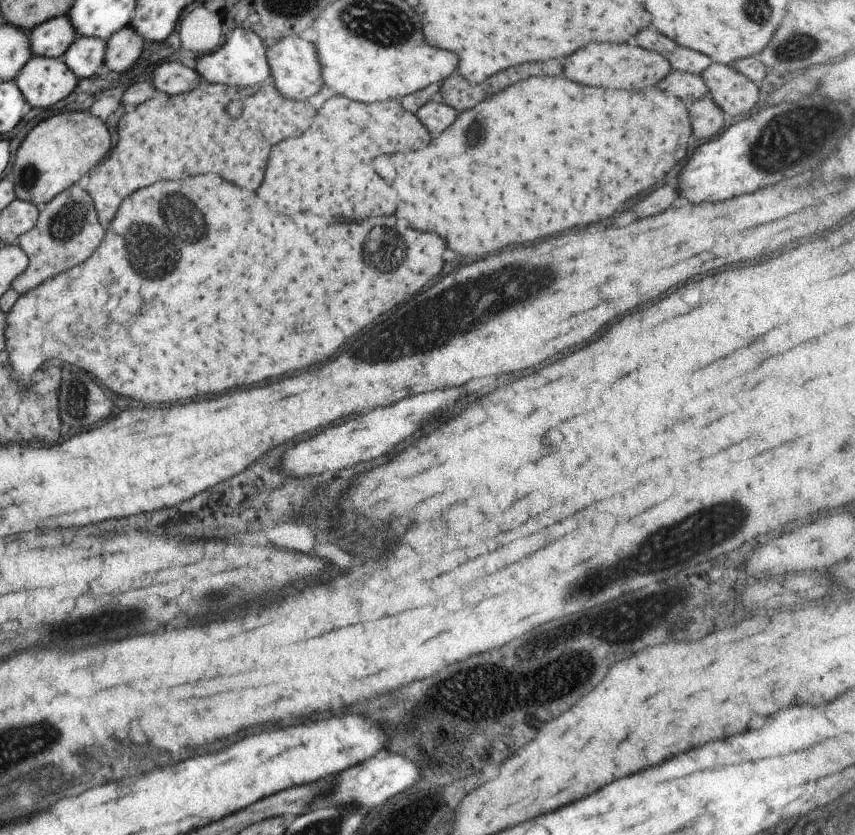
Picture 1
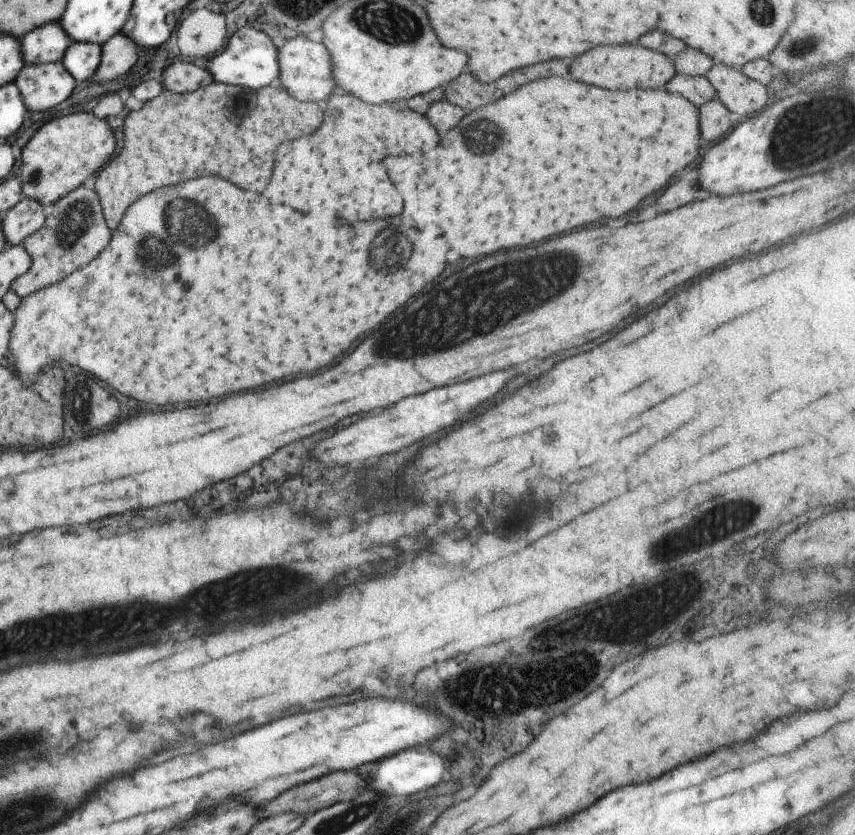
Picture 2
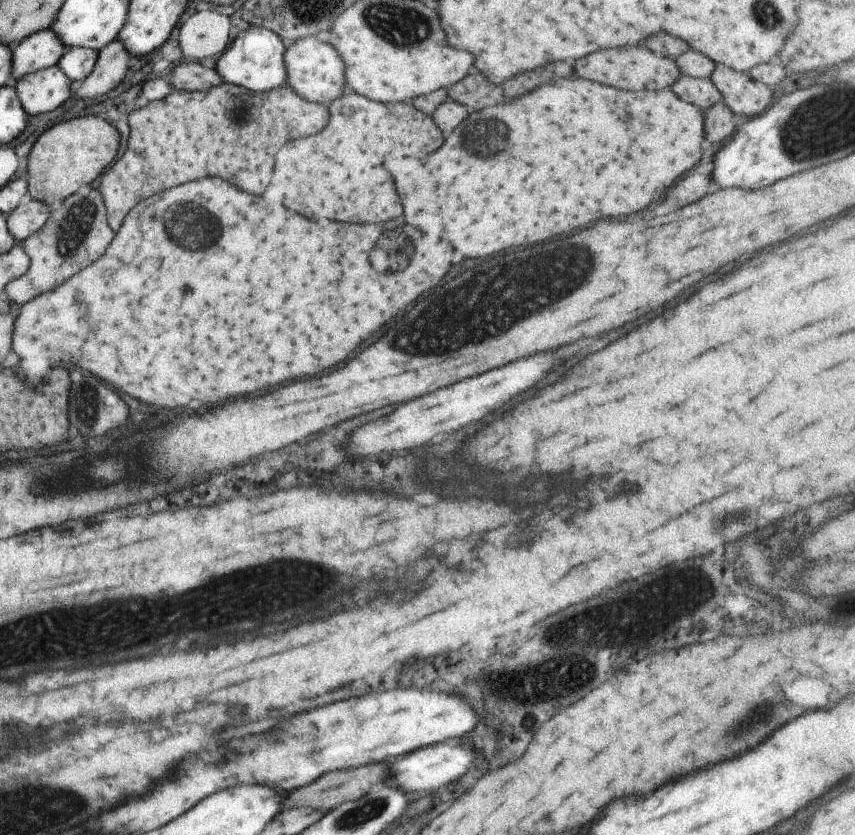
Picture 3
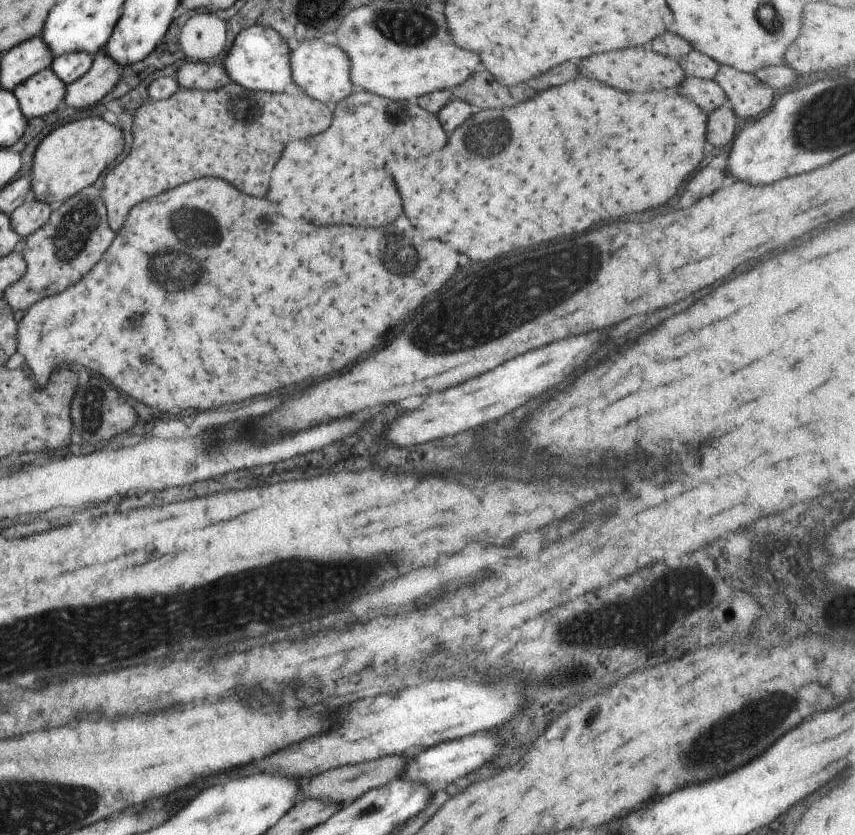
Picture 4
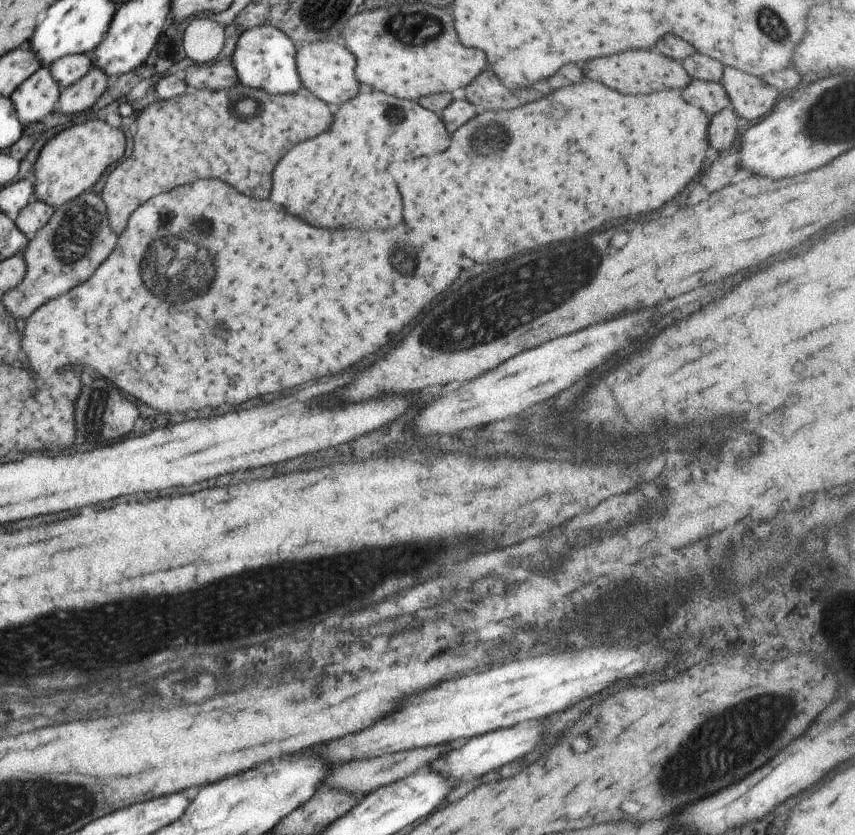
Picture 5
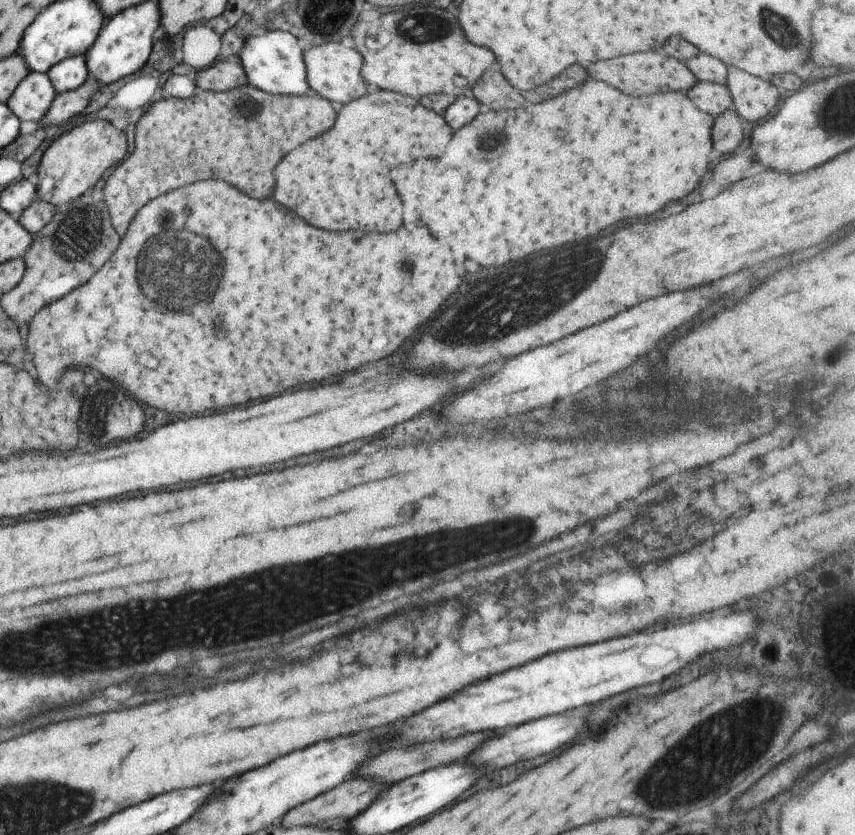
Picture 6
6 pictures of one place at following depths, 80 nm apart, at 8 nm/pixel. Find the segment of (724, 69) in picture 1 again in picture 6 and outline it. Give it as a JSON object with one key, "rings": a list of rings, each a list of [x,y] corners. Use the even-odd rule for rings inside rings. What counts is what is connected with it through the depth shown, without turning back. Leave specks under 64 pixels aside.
{"rings":[[[728,67],[725,85],[733,98],[734,110],[748,122],[762,122],[774,114],[780,93],[770,82],[736,67]]]}

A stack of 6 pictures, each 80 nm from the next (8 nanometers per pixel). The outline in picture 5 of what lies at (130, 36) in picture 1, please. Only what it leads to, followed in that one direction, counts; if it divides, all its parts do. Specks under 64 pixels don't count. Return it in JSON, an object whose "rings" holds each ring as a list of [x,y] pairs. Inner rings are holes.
{"rings":[[[92,66],[81,79],[61,89],[56,114],[86,113],[112,82],[100,67]]]}

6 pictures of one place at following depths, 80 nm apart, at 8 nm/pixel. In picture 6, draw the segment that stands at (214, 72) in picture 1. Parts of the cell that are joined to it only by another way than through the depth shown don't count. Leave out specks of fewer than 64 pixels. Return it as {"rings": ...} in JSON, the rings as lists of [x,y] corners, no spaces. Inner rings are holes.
{"rings":[[[274,30],[258,31],[250,35],[242,45],[239,59],[248,84],[268,92],[280,95],[306,95],[310,91],[307,83],[307,68],[303,46],[291,32]]]}

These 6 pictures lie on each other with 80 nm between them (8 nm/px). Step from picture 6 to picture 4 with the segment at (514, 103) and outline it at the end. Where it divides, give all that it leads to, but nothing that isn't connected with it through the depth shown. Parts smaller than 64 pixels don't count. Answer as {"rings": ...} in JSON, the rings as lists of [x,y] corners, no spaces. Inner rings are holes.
{"rings":[[[478,70],[476,74],[471,74],[462,84],[452,89],[452,93],[458,98],[471,106],[480,106],[480,110],[514,106],[508,88],[498,86],[498,82],[486,70]]]}

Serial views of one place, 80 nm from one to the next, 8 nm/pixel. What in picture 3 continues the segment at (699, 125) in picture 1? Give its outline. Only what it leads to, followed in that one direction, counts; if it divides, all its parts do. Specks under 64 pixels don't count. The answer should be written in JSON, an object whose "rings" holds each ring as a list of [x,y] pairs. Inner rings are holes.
{"rings":[[[723,101],[713,104],[704,111],[704,128],[706,128],[706,140],[710,144],[724,143],[724,138],[728,138],[734,132],[735,120],[734,113],[724,104]]]}

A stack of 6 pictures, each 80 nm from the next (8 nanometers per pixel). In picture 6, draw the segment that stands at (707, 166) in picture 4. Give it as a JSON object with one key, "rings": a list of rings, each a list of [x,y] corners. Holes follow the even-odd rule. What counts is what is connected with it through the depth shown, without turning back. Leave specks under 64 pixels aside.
{"rings":[[[744,146],[742,150],[738,152],[730,153],[728,158],[724,158],[712,172],[712,178],[718,186],[728,186],[728,184],[734,184],[742,178],[750,178],[754,174],[758,174],[762,170],[760,164],[756,164],[750,156],[752,156],[753,150],[750,146]]]}

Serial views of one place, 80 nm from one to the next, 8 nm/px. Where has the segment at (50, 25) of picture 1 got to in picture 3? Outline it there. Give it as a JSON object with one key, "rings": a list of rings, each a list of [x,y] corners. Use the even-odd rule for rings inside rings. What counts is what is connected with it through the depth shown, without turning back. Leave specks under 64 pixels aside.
{"rings":[[[48,27],[32,33],[13,47],[13,78],[16,83],[22,75],[58,64],[66,52],[65,44],[59,41],[58,35]]]}

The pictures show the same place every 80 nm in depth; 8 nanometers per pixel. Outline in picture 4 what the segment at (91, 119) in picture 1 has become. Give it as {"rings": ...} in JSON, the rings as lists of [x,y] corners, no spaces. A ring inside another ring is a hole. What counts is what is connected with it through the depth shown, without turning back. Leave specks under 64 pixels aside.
{"rings":[[[101,116],[87,117],[56,128],[45,136],[34,152],[31,198],[49,205],[68,200],[83,188],[92,186],[104,170],[114,166],[122,150],[124,138],[120,128],[104,122]]]}

